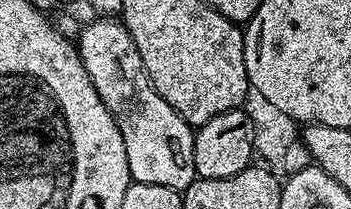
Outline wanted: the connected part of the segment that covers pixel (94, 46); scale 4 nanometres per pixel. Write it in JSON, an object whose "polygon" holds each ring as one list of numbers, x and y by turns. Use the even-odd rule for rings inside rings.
{"polygon":[[94,18,76,37,76,47,100,94,100,102,108,106,120,134,124,138,124,154,128,154,128,170,131,181,152,182,152,186,168,186,183,193,196,179,194,170,195,129,152,86,140,62,140,50,128,34,126,25,114,18]]}

